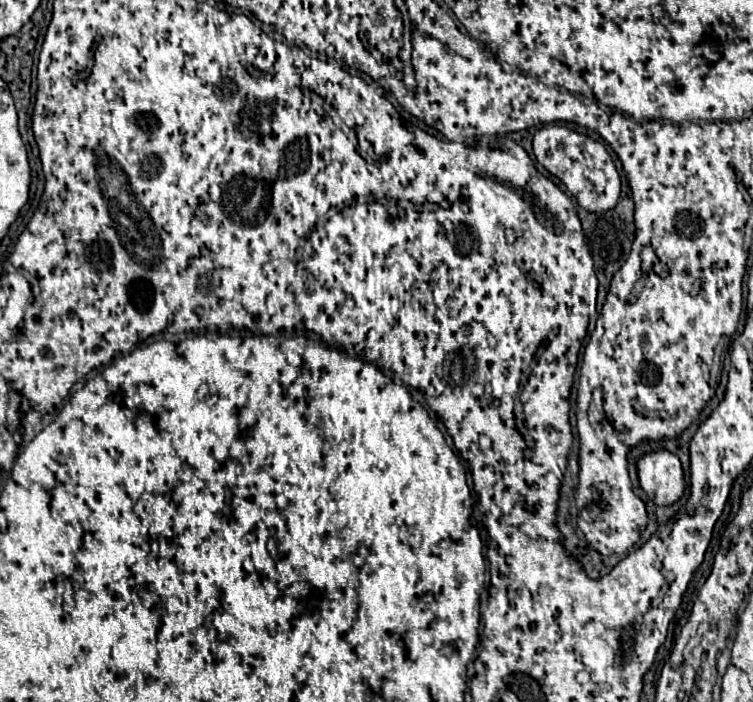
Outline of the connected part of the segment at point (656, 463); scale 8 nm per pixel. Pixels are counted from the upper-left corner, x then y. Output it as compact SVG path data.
M657 449L639 457L637 477L641 489L655 505L671 505L683 497L685 479L681 461L667 449Z

